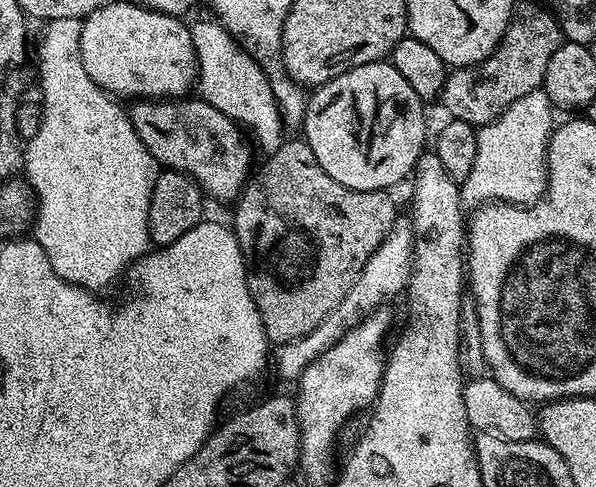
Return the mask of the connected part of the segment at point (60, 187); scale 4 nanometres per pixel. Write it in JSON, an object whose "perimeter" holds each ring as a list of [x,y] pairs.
{"perimeter":[[[54,18],[43,25],[40,125],[34,138],[26,141],[22,176],[34,197],[34,238],[42,246],[54,274],[79,288],[100,290],[96,288],[110,287],[149,251],[148,211],[158,165],[150,150],[134,138],[132,121],[125,109],[120,109],[116,105],[119,103],[86,74],[80,49],[83,25],[81,18]]]}

